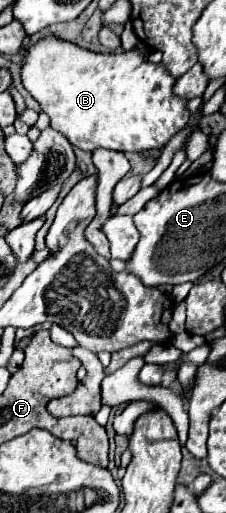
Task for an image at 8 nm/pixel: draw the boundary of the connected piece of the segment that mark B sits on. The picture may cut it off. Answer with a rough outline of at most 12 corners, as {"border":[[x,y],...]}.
{"border":[[56,37],[22,83],[84,151],[164,147],[190,119],[138,47]]}

